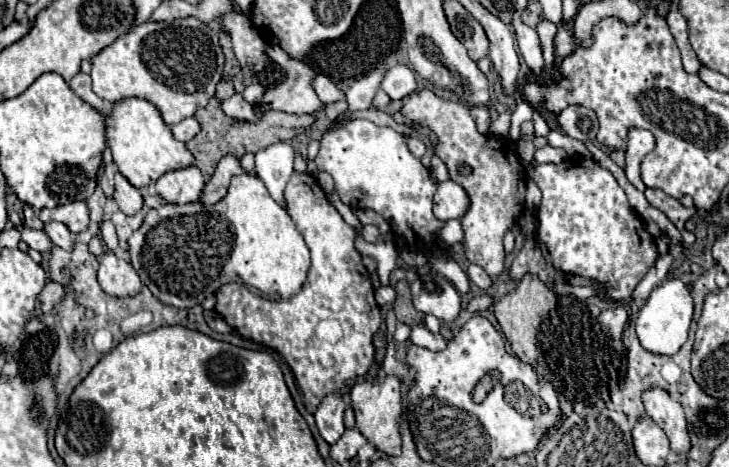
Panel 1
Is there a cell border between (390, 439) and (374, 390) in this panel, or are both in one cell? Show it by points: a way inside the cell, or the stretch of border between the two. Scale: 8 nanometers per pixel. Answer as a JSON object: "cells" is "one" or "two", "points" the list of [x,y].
{"cells":"one","points":[[394,436],[377,400]]}

